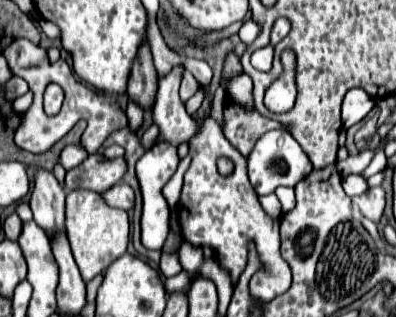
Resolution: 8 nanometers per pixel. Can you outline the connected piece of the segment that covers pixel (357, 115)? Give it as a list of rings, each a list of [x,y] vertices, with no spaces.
[[[360,87],[356,89],[350,89],[342,101],[342,129],[339,133],[338,145],[339,147],[345,146],[346,131],[348,127],[352,127],[354,123],[360,123],[368,113],[370,109],[376,105],[376,101]]]

